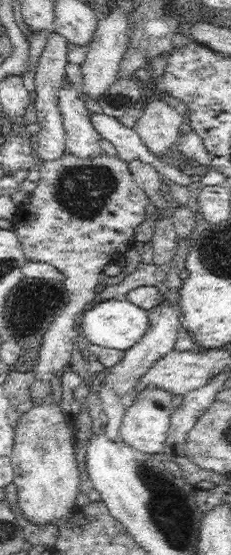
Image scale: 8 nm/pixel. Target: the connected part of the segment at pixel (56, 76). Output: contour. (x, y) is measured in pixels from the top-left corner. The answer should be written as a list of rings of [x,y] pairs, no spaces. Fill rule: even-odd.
[[[50,31],[41,56],[38,59],[34,75],[34,85],[37,91],[36,120],[41,130],[37,134],[36,154],[47,162],[61,158],[66,154],[66,136],[62,116],[59,110],[59,92],[64,85],[65,66],[67,66],[68,40],[55,31]]]

